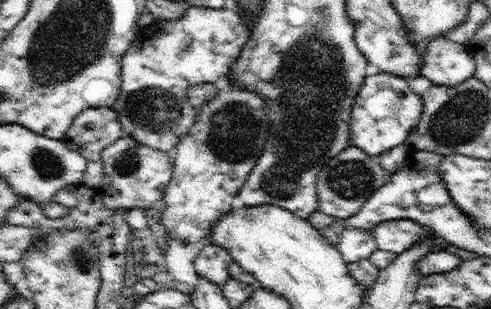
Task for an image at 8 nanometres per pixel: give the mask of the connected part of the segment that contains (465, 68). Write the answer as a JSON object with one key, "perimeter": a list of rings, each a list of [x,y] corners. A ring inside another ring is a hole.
{"perimeter":[[[446,35],[432,39],[420,57],[419,74],[438,86],[456,86],[475,75],[473,50],[448,40]]]}

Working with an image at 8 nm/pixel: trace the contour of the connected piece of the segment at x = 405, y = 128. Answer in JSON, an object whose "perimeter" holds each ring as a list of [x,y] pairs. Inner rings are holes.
{"perimeter":[[[382,72],[368,76],[358,90],[350,113],[350,142],[368,156],[379,156],[402,144],[415,132],[424,112],[422,96],[412,92],[404,78]]]}

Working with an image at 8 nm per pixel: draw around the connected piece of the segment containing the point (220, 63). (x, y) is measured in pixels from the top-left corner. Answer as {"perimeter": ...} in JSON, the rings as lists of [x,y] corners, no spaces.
{"perimeter":[[[232,3],[221,9],[190,6],[182,18],[156,19],[150,25],[141,27],[122,57],[120,94],[113,106],[122,123],[124,134],[164,153],[173,146],[178,146],[180,136],[188,133],[188,129],[196,121],[197,109],[186,98],[188,86],[204,82],[214,83],[222,77],[228,77],[250,35],[252,30],[244,24],[242,14],[238,12],[236,4]]]}

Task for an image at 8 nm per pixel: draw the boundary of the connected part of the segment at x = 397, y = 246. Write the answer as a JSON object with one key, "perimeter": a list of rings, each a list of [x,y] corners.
{"perimeter":[[[401,218],[382,221],[371,232],[376,238],[378,249],[398,254],[410,249],[416,241],[424,238],[428,229],[416,221]]]}

